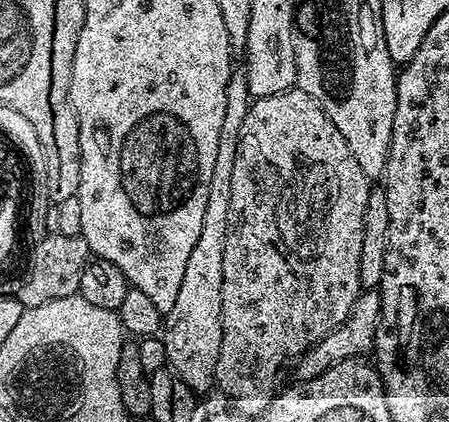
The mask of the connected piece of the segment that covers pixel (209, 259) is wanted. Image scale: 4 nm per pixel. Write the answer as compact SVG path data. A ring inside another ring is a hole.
M235 69L227 81L227 109L223 113L223 129L219 129L219 145L215 153L215 169L211 169L211 185L207 189L207 209L203 213L203 227L199 239L187 257L183 281L175 296L175 305L164 312L163 340L168 366L194 393L202 393L215 383L215 365L223 345L221 306L223 305L223 245L229 228L231 201L231 169L235 169L235 153L243 117L247 117L251 96L244 70Z

